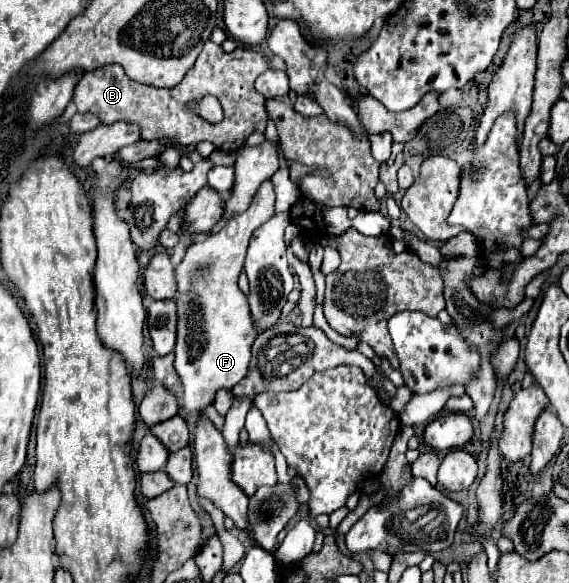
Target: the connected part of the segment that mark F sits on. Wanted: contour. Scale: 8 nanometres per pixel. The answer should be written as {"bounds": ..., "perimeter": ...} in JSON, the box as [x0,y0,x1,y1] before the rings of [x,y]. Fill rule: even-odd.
{"bounds":[174,181,274,415],"perimeter":[[[266,181],[260,185],[258,193],[254,195],[254,201],[248,207],[248,211],[232,217],[218,233],[208,233],[204,237],[198,237],[188,247],[184,259],[176,267],[178,339],[176,339],[176,349],[174,349],[174,353],[176,353],[174,367],[176,367],[182,387],[184,387],[184,395],[180,399],[180,407],[182,407],[184,415],[198,413],[202,407],[212,405],[218,389],[222,389],[222,387],[232,389],[248,373],[250,351],[252,351],[256,333],[254,333],[252,319],[250,319],[250,303],[246,303],[246,295],[238,287],[238,277],[244,269],[244,255],[246,255],[250,235],[254,233],[256,227],[266,223],[272,215],[274,215],[274,189],[272,189],[272,183]]]}

